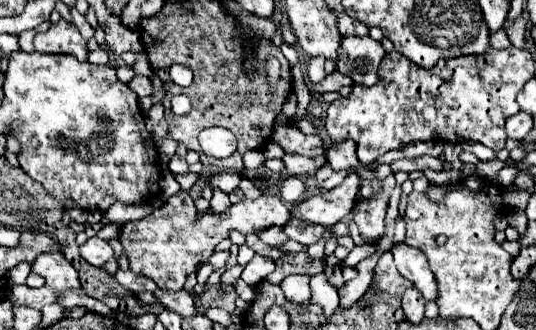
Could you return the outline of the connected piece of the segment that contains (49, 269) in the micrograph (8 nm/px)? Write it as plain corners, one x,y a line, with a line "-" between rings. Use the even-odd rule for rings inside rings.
60,251
42,253
34,261
32,271
46,279
46,285
34,291
36,307
44,307
46,303
56,303
58,297
68,289
80,289
78,273
74,271
74,267
66,261
66,257

